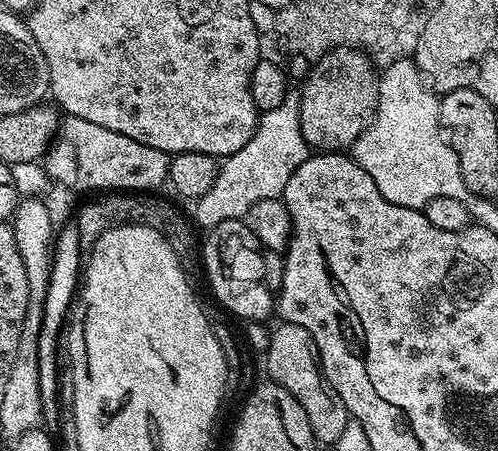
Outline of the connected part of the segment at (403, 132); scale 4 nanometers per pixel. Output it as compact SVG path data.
M410 58L397 61L396 64L382 68L379 80L379 104L375 110L373 121L357 137L353 148L353 158L369 177L373 177L373 185L381 189L381 197L385 201L393 201L393 205L422 209L433 197L457 197L457 201L467 203L469 192L465 185L465 177L461 177L461 165L457 161L457 153L447 143L447 136L439 125L440 96L425 82L425 76L418 70Z

